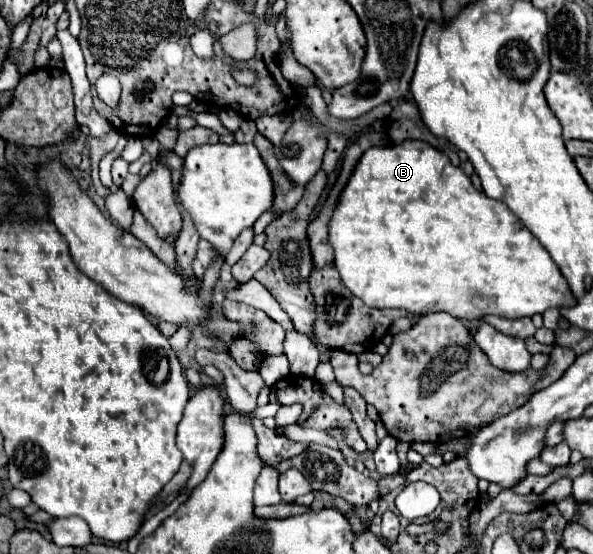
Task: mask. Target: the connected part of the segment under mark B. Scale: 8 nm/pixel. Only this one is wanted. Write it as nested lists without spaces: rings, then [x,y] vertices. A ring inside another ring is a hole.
[[[407,140],[399,146],[387,146],[387,148],[373,146],[361,156],[333,212],[329,224],[329,242],[335,250],[335,266],[341,274],[343,284],[371,308],[403,308],[415,316],[423,316],[431,312],[447,312],[459,320],[475,320],[487,314],[495,314],[503,318],[525,318],[525,316],[531,318],[535,314],[543,314],[547,308],[563,308],[575,304],[575,296],[569,290],[567,280],[563,278],[559,268],[553,264],[549,252],[539,244],[539,240],[535,240],[535,236],[521,224],[521,220],[517,220],[517,216],[503,202],[491,200],[483,192],[475,190],[469,176],[461,168],[453,166],[447,154],[419,140]]]

